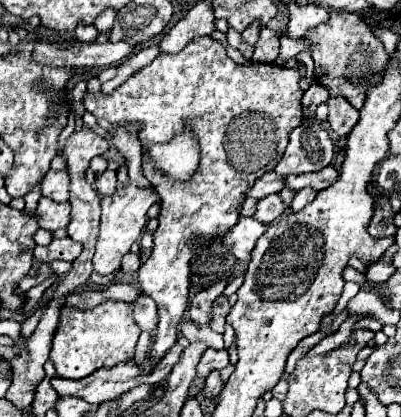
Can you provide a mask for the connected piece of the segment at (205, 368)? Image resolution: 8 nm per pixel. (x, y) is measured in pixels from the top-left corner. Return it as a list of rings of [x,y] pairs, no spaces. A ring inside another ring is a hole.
[[[207,348],[197,364],[197,376],[205,378],[212,370],[221,370],[229,364],[229,355],[226,349],[213,350]]]

